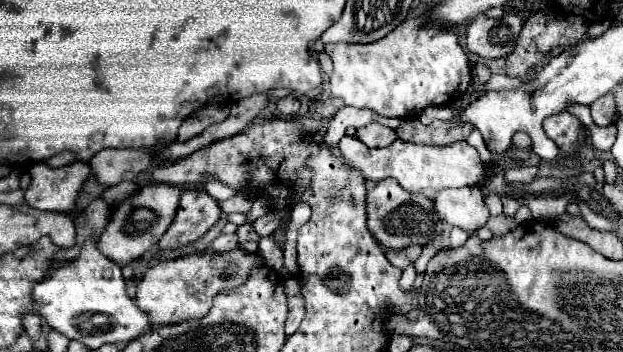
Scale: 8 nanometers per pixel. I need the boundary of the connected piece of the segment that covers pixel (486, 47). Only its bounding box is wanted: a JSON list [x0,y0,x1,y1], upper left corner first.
[466,16,524,58]

